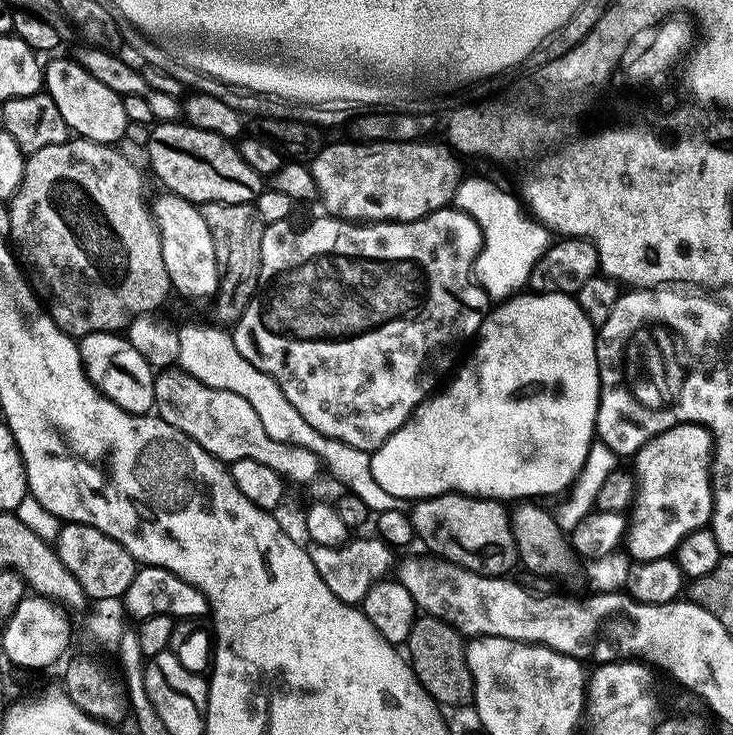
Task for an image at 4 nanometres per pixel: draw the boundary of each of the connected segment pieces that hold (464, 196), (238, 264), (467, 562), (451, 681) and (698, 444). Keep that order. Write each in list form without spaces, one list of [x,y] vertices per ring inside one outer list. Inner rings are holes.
[[[465,179],[456,190],[455,207],[472,216],[480,228],[482,243],[476,255],[474,279],[492,302],[503,302],[527,285],[538,258],[550,243],[549,229],[529,215],[517,197],[516,200],[506,189],[488,180]]]
[[[210,202],[199,205],[206,226],[210,226],[210,238],[214,238],[216,264],[220,267],[220,284],[216,288],[214,303],[216,316],[221,325],[232,326],[242,318],[244,307],[256,295],[260,287],[260,267],[262,266],[262,234],[266,224],[257,212],[257,205],[219,204]]]
[[[446,492],[442,496],[421,498],[411,505],[410,515],[416,531],[416,540],[424,543],[429,553],[439,554],[443,559],[460,564],[469,572],[480,576],[503,577],[512,567],[517,567],[516,543],[512,533],[510,512],[501,501],[465,496],[458,492]]]
[[[417,615],[406,641],[406,660],[411,664],[418,682],[436,699],[437,704],[448,708],[464,708],[473,703],[476,687],[468,665],[466,640],[451,624],[437,616]]]
[[[675,424],[670,430],[658,434],[635,453],[637,489],[626,524],[626,552],[633,561],[663,560],[671,557],[676,548],[691,532],[705,527],[712,518],[712,482],[710,465],[714,451],[711,432],[702,424]]]

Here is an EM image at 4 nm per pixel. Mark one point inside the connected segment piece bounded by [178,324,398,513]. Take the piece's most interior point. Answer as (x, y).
(209, 354)

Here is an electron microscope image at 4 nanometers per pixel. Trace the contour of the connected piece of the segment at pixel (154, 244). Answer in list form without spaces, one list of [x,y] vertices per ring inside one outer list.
[[[69,138],[58,146],[45,146],[43,150],[31,153],[25,159],[22,182],[13,194],[8,206],[10,210],[10,240],[14,245],[14,252],[19,263],[26,269],[26,276],[32,285],[32,291],[42,301],[43,307],[56,326],[62,329],[67,336],[73,338],[89,336],[95,332],[123,333],[129,324],[140,315],[155,313],[158,310],[156,308],[163,306],[168,292],[173,291],[172,279],[168,277],[166,270],[166,262],[162,262],[160,231],[156,228],[155,219],[146,200],[144,204],[144,192],[140,189],[140,172],[119,152],[120,150],[119,147],[111,144],[99,144],[83,138]]]

